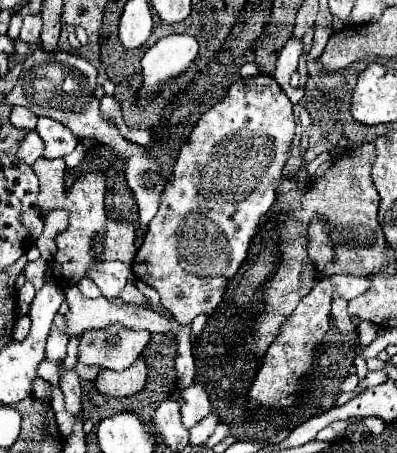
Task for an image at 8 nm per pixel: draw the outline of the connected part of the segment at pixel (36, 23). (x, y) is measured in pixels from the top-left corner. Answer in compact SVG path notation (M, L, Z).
M25 16L25 18L23 18L23 28L21 28L19 40L27 42L27 44L35 44L35 42L39 42L41 28L43 28L43 20L41 20L41 16Z

